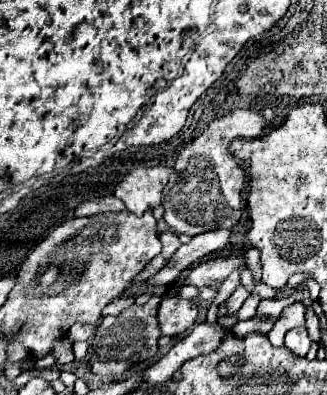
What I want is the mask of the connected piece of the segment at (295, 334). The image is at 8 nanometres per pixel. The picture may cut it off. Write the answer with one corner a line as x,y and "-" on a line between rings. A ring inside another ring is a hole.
296,327
286,333
286,349
290,349
296,357
306,357
310,349
310,337
306,333
306,327

